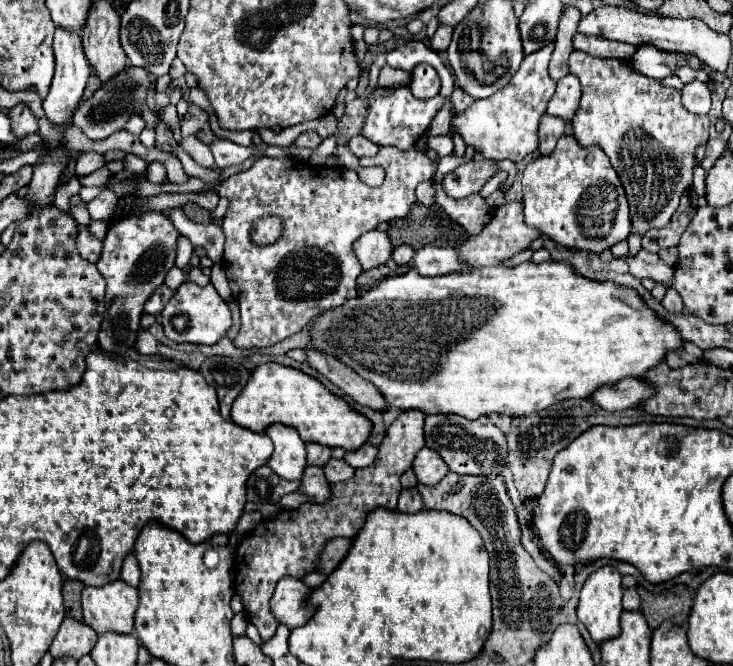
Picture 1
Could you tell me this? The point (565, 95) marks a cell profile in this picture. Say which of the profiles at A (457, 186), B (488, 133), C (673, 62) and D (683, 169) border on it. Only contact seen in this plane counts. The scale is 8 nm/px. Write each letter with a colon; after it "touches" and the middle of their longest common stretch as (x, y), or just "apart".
A: apart
B: touches (550, 98)
C: apart
D: touches (580, 96)

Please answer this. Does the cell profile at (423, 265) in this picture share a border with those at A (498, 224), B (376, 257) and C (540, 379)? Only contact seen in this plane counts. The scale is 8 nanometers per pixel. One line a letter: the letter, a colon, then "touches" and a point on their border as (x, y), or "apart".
A: touches (459, 257)
B: apart
C: touches (435, 275)

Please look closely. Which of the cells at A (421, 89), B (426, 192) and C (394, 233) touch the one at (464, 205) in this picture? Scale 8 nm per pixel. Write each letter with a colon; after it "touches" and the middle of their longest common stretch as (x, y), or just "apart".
A: apart
B: touches (435, 193)
C: touches (452, 218)

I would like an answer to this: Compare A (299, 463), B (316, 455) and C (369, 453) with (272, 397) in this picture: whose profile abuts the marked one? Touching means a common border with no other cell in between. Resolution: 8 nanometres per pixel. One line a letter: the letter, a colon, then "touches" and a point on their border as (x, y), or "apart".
A: touches (287, 425)
B: touches (319, 443)
C: touches (358, 448)

